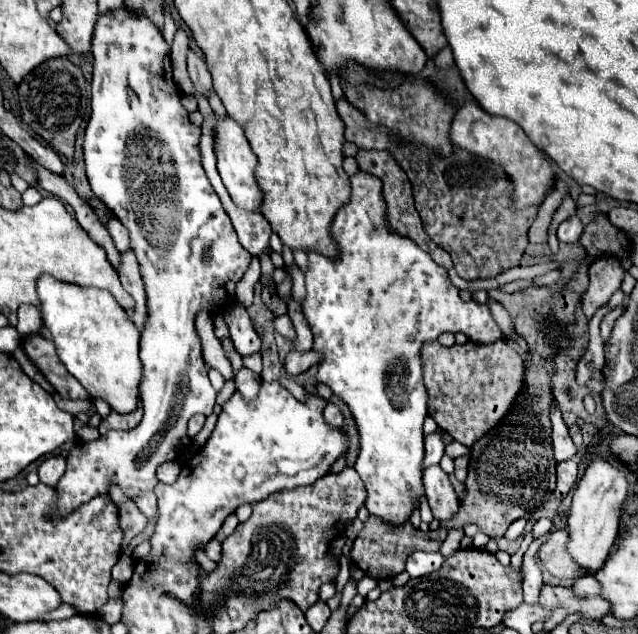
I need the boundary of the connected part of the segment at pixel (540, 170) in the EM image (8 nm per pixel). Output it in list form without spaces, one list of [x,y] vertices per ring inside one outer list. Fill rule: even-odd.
[[[476,101],[466,102],[457,111],[457,115],[453,119],[453,127],[451,127],[451,141],[457,147],[467,149],[471,153],[477,153],[485,159],[491,159],[505,169],[505,173],[515,183],[515,193],[513,193],[513,205],[515,207],[521,207],[521,209],[529,207],[529,205],[539,207],[547,195],[547,189],[553,185],[555,173],[553,173],[549,161],[529,141],[529,137],[523,133],[523,129],[505,117],[489,115],[487,111],[483,111],[477,105]]]

